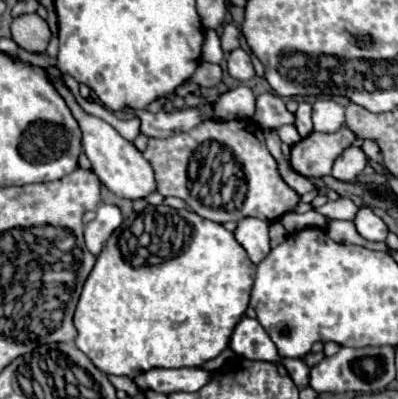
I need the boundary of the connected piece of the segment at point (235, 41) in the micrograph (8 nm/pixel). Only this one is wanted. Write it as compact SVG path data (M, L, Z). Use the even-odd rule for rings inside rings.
M227 23L224 26L222 35L220 36L223 51L228 52L240 47L239 37L239 29L234 24Z

